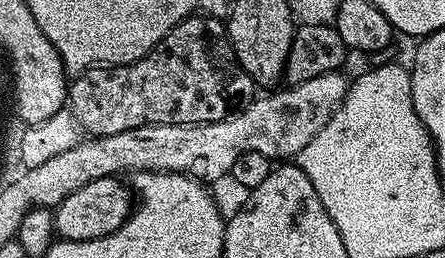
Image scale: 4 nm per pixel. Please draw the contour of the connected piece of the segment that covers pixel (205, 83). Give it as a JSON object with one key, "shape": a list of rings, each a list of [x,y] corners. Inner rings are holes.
{"shape":[[[193,16],[176,25],[146,56],[128,66],[93,66],[75,75],[68,88],[67,113],[85,135],[105,138],[139,126],[202,124],[222,120],[254,90],[252,78],[236,61],[225,23],[216,16]]]}

